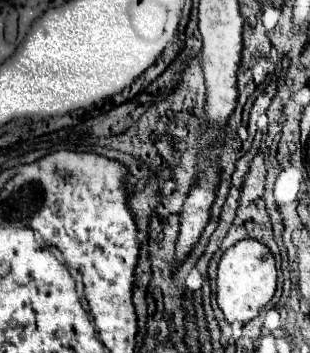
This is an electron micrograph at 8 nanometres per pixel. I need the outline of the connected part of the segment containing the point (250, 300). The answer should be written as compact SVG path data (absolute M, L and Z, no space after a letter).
M244 238L228 248L218 264L218 306L228 322L248 322L272 300L276 292L276 262L270 248L254 238Z

